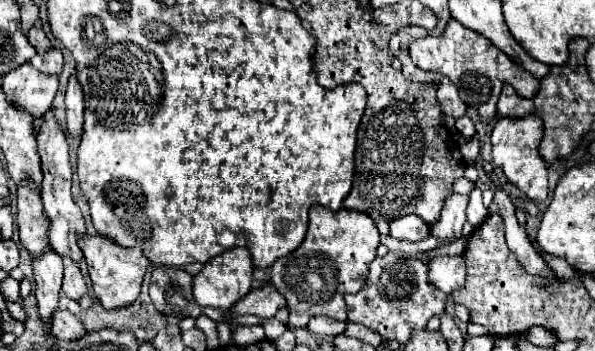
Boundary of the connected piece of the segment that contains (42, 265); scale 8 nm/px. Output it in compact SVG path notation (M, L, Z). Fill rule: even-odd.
M46 250L42 252L42 256L32 258L32 270L34 270L34 286L36 286L34 294L38 298L40 316L48 332L48 324L58 306L58 294L62 286L62 258L56 252Z

